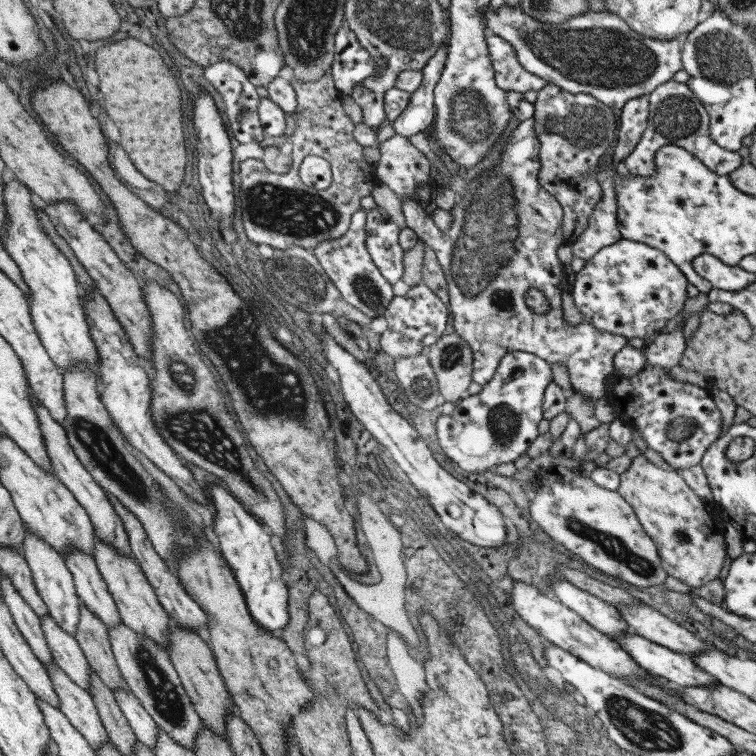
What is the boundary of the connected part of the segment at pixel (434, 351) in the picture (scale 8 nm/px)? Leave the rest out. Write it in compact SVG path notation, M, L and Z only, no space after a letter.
M455 332L442 335L436 344L428 346L426 355L437 376L442 401L462 400L473 380L470 345Z

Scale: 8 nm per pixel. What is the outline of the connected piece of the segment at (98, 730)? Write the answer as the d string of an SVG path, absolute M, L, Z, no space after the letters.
M55 662L45 666L59 700L59 709L78 729L78 732L94 749L99 749L106 741L107 734L92 695L78 686Z

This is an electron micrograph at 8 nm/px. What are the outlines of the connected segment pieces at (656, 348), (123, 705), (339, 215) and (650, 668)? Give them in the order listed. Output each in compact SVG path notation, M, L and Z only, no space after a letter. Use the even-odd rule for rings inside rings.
M684 320L679 323L675 331L658 334L654 337L652 343L646 345L645 353L647 361L644 367L662 367L665 371L680 364L683 361L683 352L685 351L685 338L682 334Z
M114 689L112 691L136 738L153 752L158 736L158 726L154 719L138 698L133 695L133 691L130 689Z
M331 74L310 82L293 75L288 75L288 79L298 103L290 171L275 174L268 171L261 160L242 162L238 198L244 232L254 244L268 244L280 250L291 246L312 250L319 242L341 237L348 230L351 216L362 209L362 197L370 196L379 182L376 165L366 161L363 146L353 137L355 124L342 108L342 95L335 88ZM308 155L323 156L330 164L333 179L326 190L312 189L299 178L302 160Z
M622 633L613 640L640 666L654 676L662 677L678 687L717 687L720 685L710 673L702 670L690 655L670 650L637 635Z

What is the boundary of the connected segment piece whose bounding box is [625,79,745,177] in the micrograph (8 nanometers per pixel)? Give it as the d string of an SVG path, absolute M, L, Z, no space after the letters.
M674 79L658 86L649 95L649 117L646 130L634 152L625 160L626 168L632 175L652 177L654 175L654 155L664 145L675 144L691 152L710 171L721 176L730 175L742 165L742 156L738 152L726 150L718 146L709 133L709 114L702 102L690 91L687 84L678 83Z

